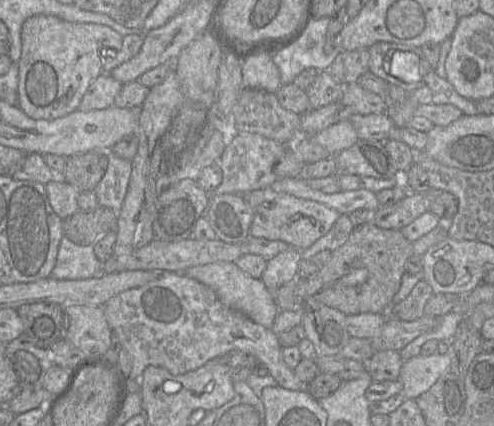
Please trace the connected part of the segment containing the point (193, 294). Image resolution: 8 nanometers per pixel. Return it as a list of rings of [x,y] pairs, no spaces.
[[[163,272],[156,280],[142,287],[114,296],[103,306],[103,310],[111,331],[119,337],[121,347],[131,363],[128,380],[140,379],[148,366],[162,367],[173,375],[181,375],[198,369],[211,359],[238,350],[255,357],[263,364],[279,386],[288,390],[303,390],[308,385],[302,383],[293,369],[285,363],[281,352],[283,347],[271,328],[259,325],[243,313],[228,308],[212,289],[183,273]]]

